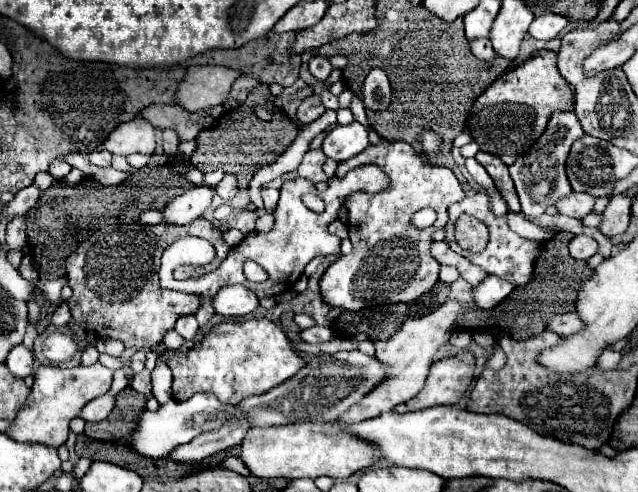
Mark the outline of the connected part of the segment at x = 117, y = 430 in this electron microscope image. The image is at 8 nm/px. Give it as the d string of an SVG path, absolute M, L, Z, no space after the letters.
M126 387L118 393L116 405L112 413L98 423L86 423L84 433L92 439L102 441L120 441L130 435L130 431L136 425L136 413L146 407L146 395L134 391L132 387Z

